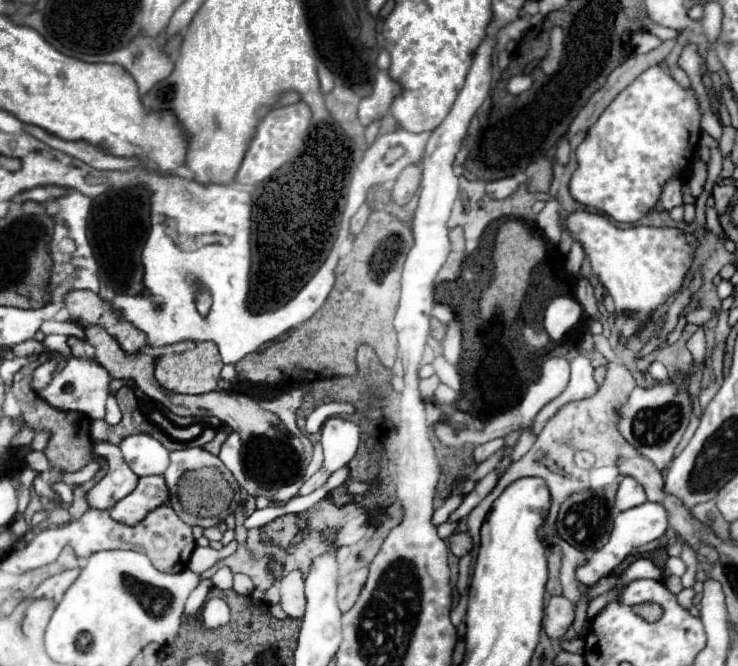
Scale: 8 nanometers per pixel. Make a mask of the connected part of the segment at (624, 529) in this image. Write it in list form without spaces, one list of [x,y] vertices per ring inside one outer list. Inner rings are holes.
[[[643,503],[639,507],[633,507],[633,509],[627,509],[627,511],[621,511],[617,517],[615,517],[615,527],[613,527],[613,533],[609,537],[609,543],[605,547],[601,547],[601,551],[595,551],[591,555],[591,559],[581,565],[577,569],[577,579],[583,583],[583,585],[595,585],[601,577],[609,575],[627,555],[631,549],[635,547],[641,547],[645,543],[651,543],[659,537],[665,535],[669,527],[669,515],[667,515],[667,509],[661,505],[661,503]]]

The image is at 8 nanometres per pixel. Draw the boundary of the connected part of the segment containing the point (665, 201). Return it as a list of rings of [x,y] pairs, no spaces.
[[[677,175],[667,181],[667,185],[665,185],[665,189],[663,189],[663,195],[661,195],[659,203],[657,203],[657,209],[659,209],[659,211],[671,211],[671,209],[677,207],[677,205],[685,205],[685,203],[683,203],[683,195],[681,195],[681,187],[683,187],[681,181],[683,181],[683,179],[677,177]]]

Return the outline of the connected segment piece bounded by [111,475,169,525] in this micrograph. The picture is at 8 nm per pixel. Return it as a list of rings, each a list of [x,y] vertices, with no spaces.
[[[145,475],[145,477],[139,477],[137,487],[127,497],[115,503],[115,507],[111,509],[111,517],[117,519],[119,523],[133,525],[133,523],[139,523],[149,511],[163,505],[163,501],[167,499],[169,499],[169,493],[165,491],[163,477]]]

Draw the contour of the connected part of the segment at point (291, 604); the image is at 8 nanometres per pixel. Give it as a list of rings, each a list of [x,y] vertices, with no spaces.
[[[289,571],[279,581],[281,589],[281,609],[289,617],[301,617],[305,611],[305,591],[303,591],[303,573],[301,571]]]

